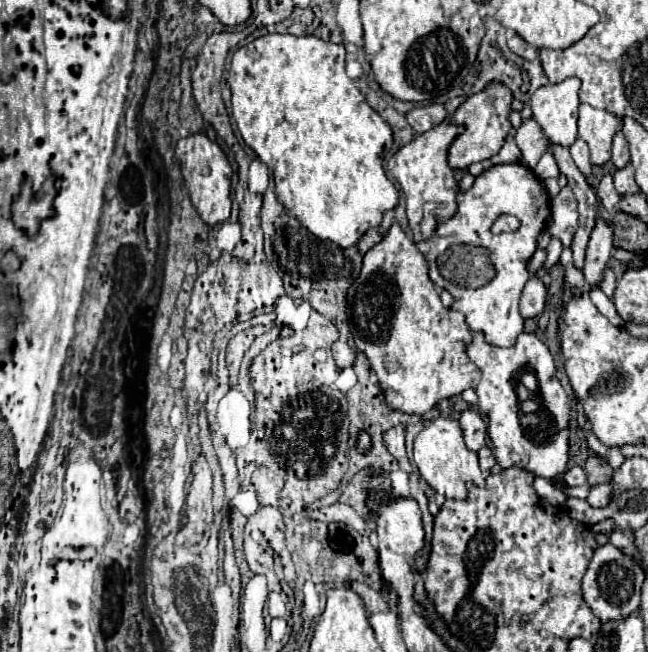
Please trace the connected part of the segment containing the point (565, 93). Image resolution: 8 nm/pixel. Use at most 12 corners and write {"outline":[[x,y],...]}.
{"outline":[[570,77],[540,87],[532,117],[554,145],[578,139],[578,89]]}

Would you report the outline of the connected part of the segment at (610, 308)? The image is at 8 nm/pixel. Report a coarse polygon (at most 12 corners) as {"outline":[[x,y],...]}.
{"outline":[[598,287],[590,289],[590,299],[614,325],[622,325],[612,299]]}

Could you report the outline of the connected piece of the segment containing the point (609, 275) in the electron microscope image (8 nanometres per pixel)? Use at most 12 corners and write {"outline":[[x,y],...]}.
{"outline":[[612,269],[604,271],[604,279],[600,283],[608,297],[612,297],[616,289],[616,277]]}

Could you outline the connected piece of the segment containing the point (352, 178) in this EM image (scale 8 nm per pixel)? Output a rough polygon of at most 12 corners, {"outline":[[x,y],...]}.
{"outline":[[344,45],[234,51],[232,115],[278,201],[348,249],[398,205],[392,129]]}

